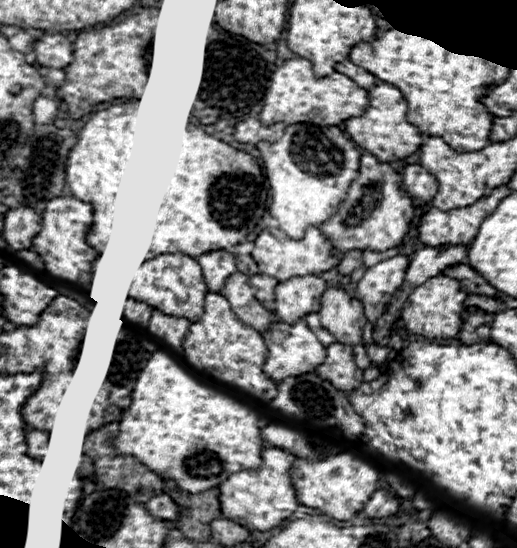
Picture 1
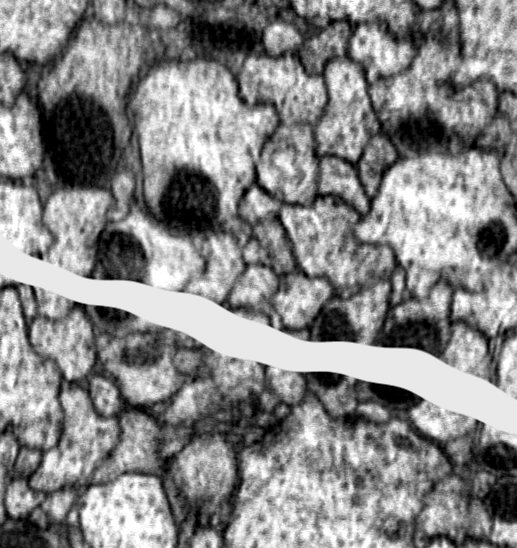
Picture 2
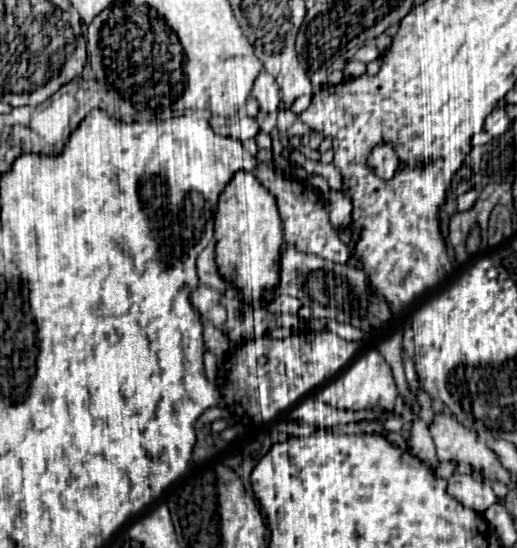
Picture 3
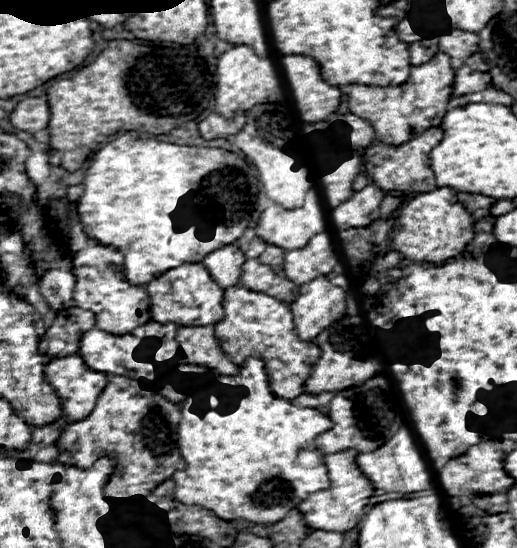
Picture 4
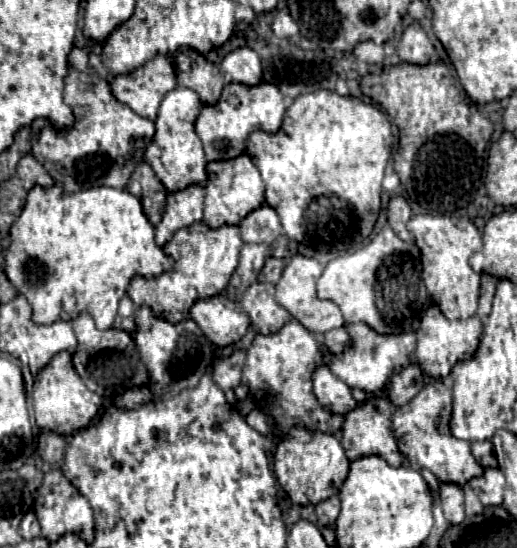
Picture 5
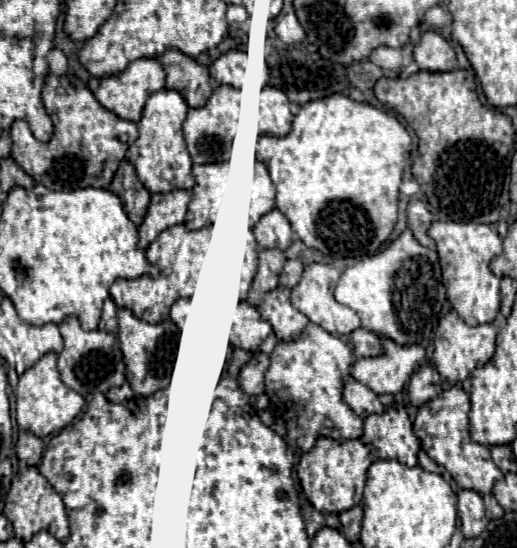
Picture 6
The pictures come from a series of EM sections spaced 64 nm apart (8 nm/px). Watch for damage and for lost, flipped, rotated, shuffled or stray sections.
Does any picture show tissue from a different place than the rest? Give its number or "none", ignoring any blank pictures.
3

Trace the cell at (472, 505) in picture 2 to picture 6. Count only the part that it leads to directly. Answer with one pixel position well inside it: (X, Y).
(2, 529)

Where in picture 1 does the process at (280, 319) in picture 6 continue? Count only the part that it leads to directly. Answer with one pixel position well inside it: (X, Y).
(294, 298)

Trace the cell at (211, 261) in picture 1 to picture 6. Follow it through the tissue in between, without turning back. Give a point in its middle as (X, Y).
(274, 232)

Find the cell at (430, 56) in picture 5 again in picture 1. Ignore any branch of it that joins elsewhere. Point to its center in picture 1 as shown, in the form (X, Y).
(54, 50)

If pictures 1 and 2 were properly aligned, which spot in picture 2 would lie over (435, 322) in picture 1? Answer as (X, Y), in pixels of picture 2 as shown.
(221, 468)

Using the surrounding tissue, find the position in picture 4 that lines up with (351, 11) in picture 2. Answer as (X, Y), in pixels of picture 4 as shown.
(28, 357)

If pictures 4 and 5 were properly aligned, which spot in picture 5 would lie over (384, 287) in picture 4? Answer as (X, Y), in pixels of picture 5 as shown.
(249, 415)

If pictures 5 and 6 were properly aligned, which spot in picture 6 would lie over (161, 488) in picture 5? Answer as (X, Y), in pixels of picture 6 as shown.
(143, 486)

